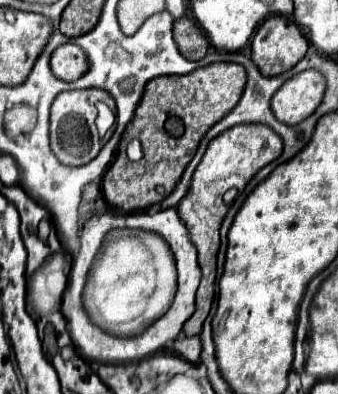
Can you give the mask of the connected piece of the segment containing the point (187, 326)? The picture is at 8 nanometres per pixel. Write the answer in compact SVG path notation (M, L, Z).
M243 124L243 126L229 128L229 130L221 132L219 136L215 136L209 142L197 170L193 172L191 186L189 186L185 198L177 206L179 218L187 226L191 242L197 248L199 268L201 268L201 284L199 284L199 290L197 290L197 308L195 308L191 320L187 320L183 324L185 336L199 334L201 326L203 326L203 320L207 318L207 314L211 310L215 276L217 276L219 228L221 228L221 222L227 214L227 206L223 204L223 194L229 188L243 188L263 166L267 166L269 162L279 158L281 150L283 150L283 142L279 140L279 136L271 128L261 126L261 124L247 124L247 126Z

